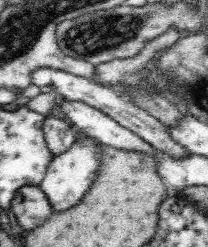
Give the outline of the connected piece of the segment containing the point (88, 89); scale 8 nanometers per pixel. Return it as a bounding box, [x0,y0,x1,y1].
[31,68,192,158]

